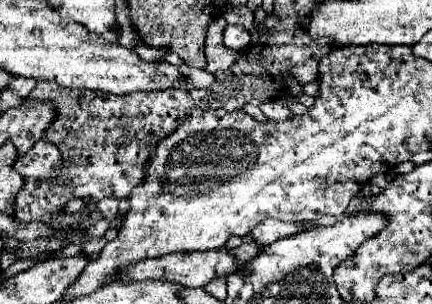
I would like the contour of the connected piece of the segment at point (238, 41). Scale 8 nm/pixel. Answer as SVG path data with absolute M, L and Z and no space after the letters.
M240 24L226 26L226 30L224 30L224 46L226 48L242 50L248 46L248 42L250 42L250 32L244 26L240 26Z

